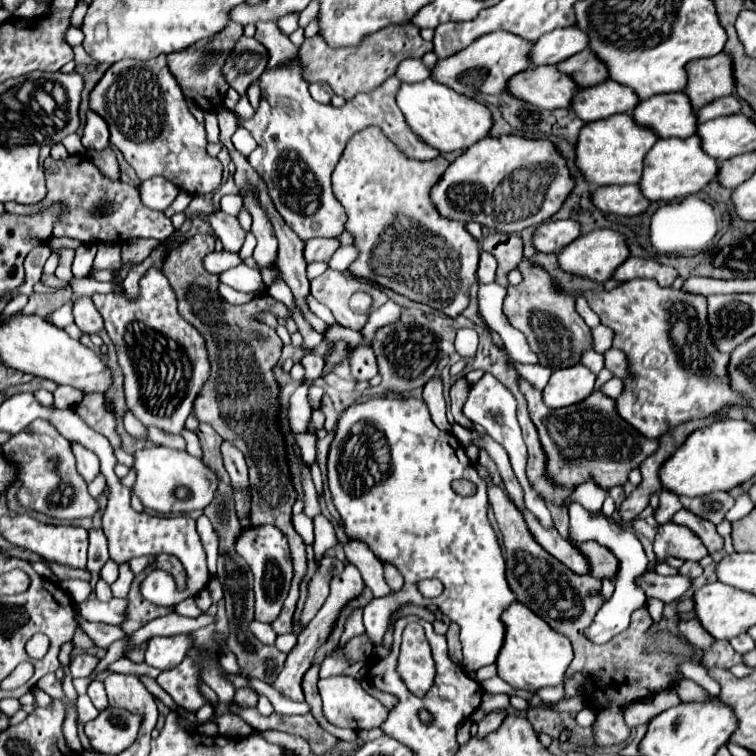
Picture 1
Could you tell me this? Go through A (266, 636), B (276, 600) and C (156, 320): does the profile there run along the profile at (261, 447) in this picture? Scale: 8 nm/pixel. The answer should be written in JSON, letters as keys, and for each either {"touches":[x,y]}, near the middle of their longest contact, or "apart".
{"A":{"touches":[273,629]},"B":{"touches":[291,563]},"C":{"touches":[196,330]}}

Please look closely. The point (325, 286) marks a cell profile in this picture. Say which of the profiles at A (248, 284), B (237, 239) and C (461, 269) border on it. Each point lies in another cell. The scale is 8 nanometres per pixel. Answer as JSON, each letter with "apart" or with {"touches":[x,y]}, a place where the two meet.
{"A":"apart","B":"apart","C":{"touches":[365,280]}}

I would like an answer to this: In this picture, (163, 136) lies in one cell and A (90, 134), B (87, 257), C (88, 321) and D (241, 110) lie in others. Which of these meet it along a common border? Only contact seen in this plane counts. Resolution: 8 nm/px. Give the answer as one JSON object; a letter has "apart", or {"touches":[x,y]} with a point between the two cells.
{"A":{"touches":[105,121]},"B":"apart","C":"apart","D":"apart"}

